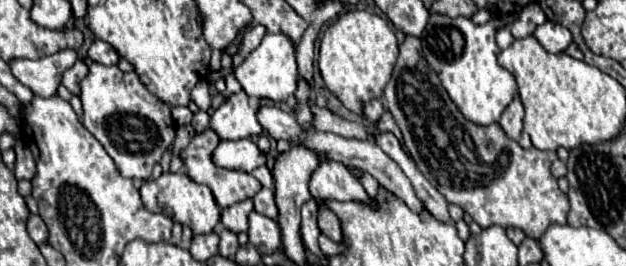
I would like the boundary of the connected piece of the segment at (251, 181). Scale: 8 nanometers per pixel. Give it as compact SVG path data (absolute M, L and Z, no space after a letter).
M212 128L204 130L204 132L196 132L194 138L192 138L192 142L190 142L184 150L180 150L180 158L182 158L182 162L184 162L186 174L188 174L194 182L206 184L206 186L212 190L214 200L216 200L216 204L218 204L220 208L228 208L228 206L232 206L232 204L236 204L236 202L242 202L242 200L246 200L246 198L252 198L262 186L260 186L260 182L258 182L254 176L250 176L248 172L226 170L226 168L220 168L218 164L214 164L212 154L214 154L214 148L216 148L218 144L220 144L220 138L218 138L218 134L216 134Z

